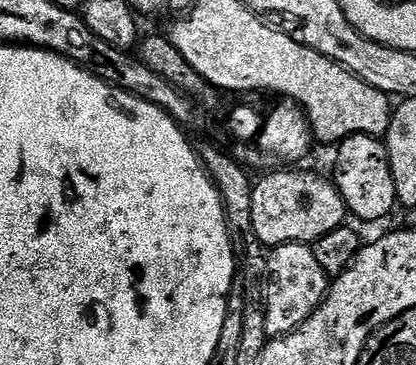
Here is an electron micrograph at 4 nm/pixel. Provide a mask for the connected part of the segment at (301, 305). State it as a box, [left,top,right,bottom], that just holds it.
[266,244,328,337]

